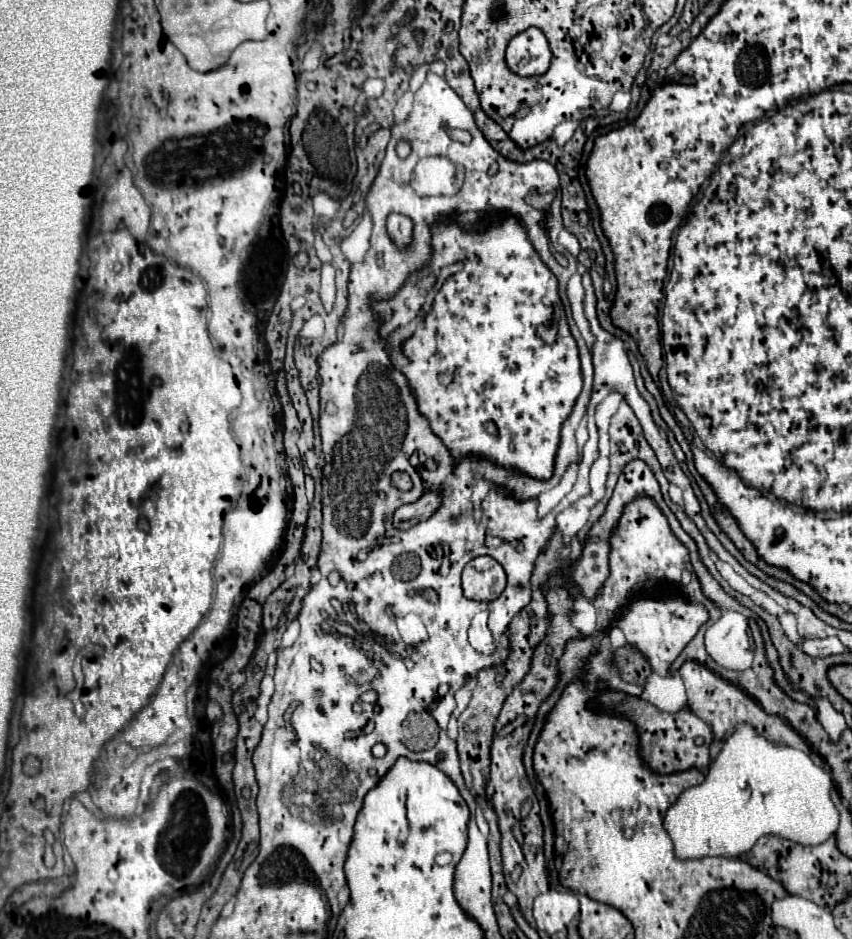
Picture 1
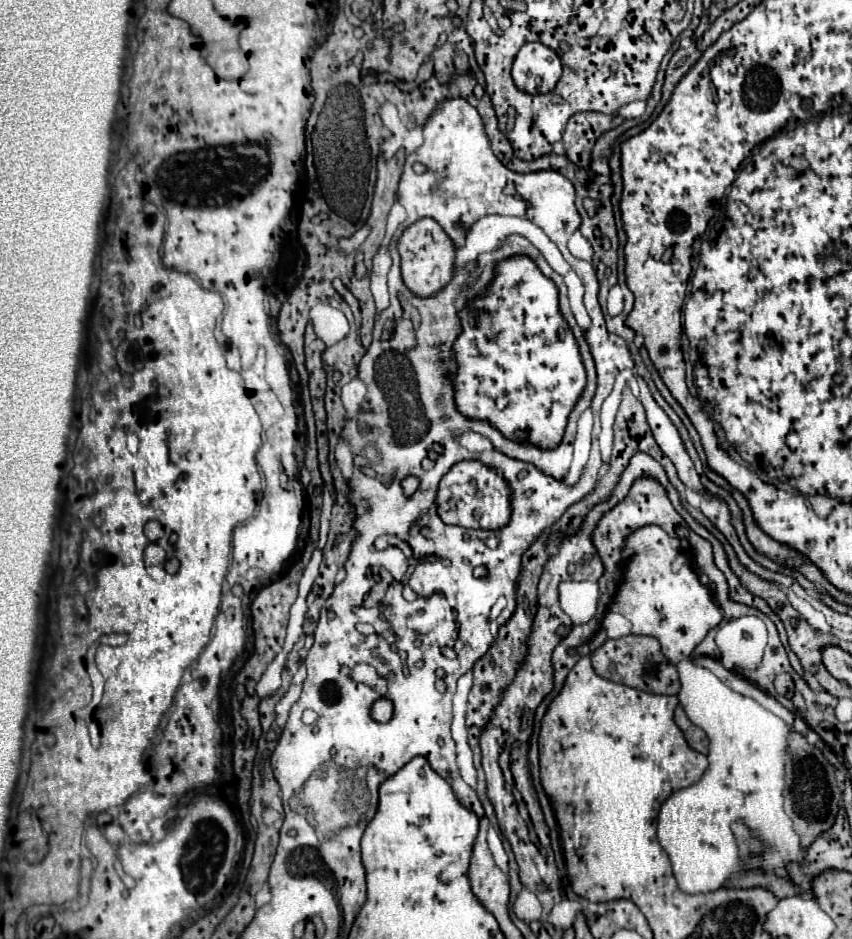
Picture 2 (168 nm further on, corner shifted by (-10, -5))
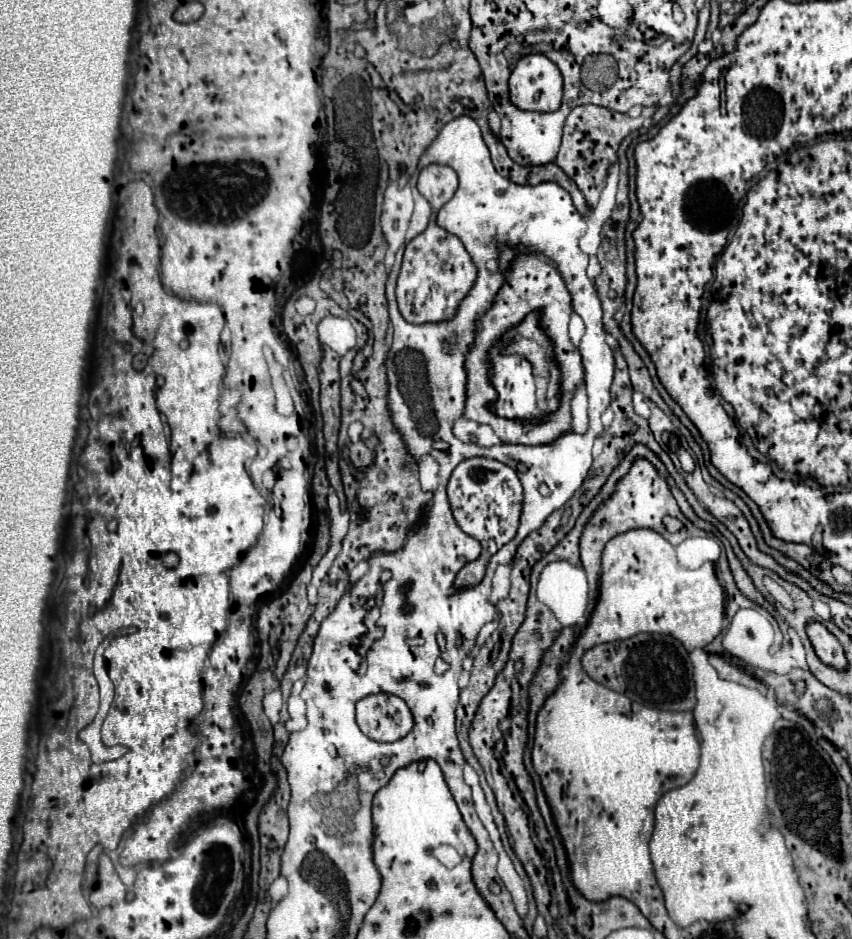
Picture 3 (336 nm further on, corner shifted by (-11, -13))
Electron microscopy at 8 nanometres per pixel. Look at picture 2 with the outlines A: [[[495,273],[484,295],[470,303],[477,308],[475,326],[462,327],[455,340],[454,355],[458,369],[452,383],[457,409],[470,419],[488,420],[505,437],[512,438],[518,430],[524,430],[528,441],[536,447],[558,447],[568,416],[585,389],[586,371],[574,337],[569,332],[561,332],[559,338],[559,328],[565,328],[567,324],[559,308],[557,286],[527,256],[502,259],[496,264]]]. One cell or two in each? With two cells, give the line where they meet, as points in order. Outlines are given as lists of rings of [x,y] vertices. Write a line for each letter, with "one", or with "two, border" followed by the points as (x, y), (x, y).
A: one

